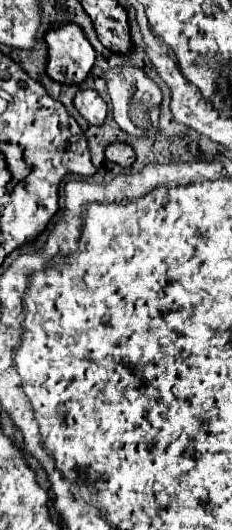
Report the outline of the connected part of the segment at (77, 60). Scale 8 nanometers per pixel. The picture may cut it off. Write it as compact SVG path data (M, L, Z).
M74 22L50 26L44 36L48 44L46 72L60 84L78 84L88 78L94 66L94 48Z

